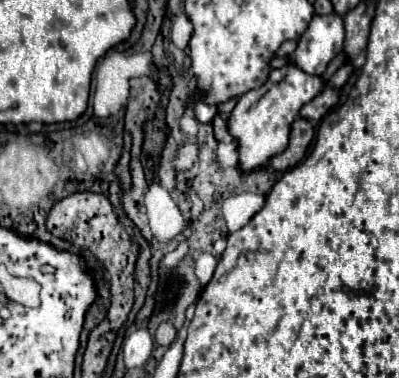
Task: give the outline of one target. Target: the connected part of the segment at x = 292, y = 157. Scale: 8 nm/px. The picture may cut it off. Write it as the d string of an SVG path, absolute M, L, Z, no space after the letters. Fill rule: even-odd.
M304 117L296 119L294 127L292 127L292 133L290 133L290 143L288 143L286 151L272 157L272 167L278 169L278 171L294 167L306 155L312 139L314 139L312 123Z

